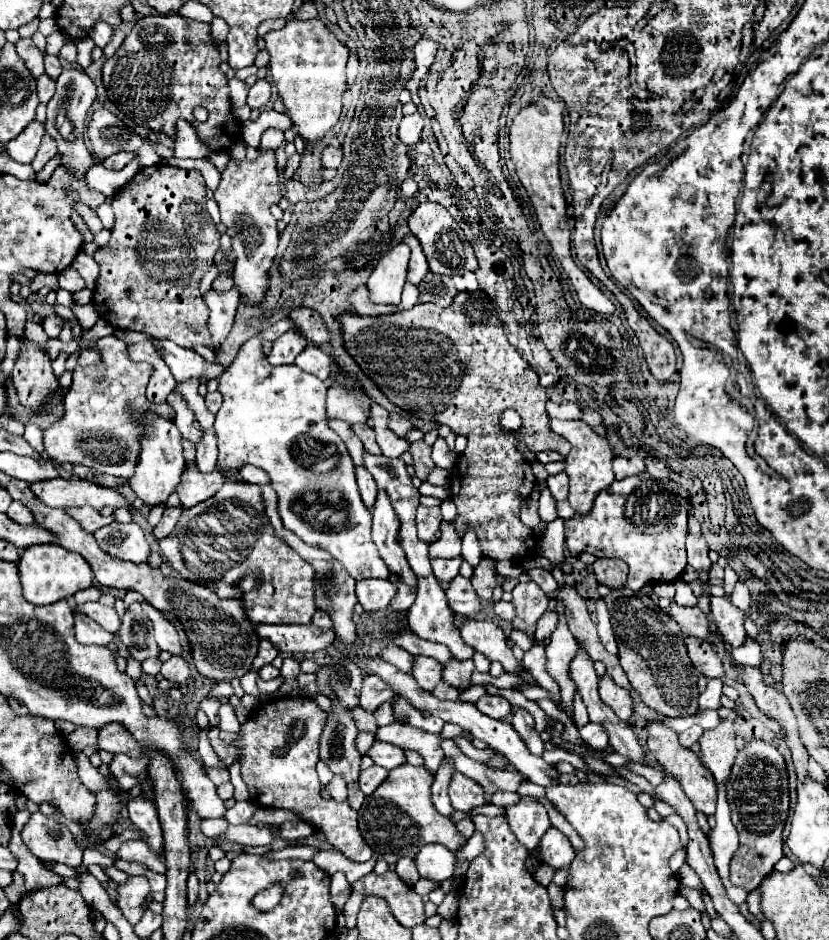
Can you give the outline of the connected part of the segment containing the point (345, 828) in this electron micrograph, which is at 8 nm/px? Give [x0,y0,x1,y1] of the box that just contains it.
[209,697,373,861]

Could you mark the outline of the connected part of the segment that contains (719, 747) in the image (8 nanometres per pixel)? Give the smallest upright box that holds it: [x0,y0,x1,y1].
[699,709,737,783]

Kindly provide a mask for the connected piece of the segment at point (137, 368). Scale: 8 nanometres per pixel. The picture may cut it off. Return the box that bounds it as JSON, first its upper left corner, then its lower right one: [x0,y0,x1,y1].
[45,335,175,479]

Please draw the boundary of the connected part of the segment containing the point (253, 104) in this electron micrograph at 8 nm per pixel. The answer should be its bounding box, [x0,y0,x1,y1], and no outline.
[247,79,271,109]

